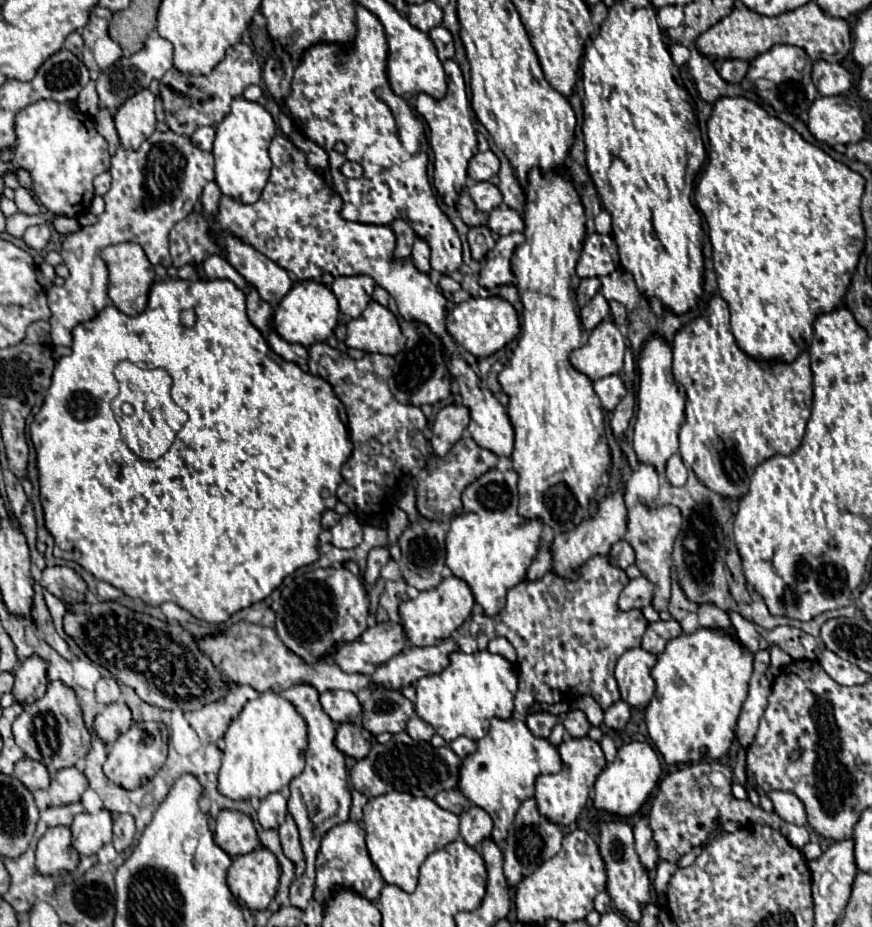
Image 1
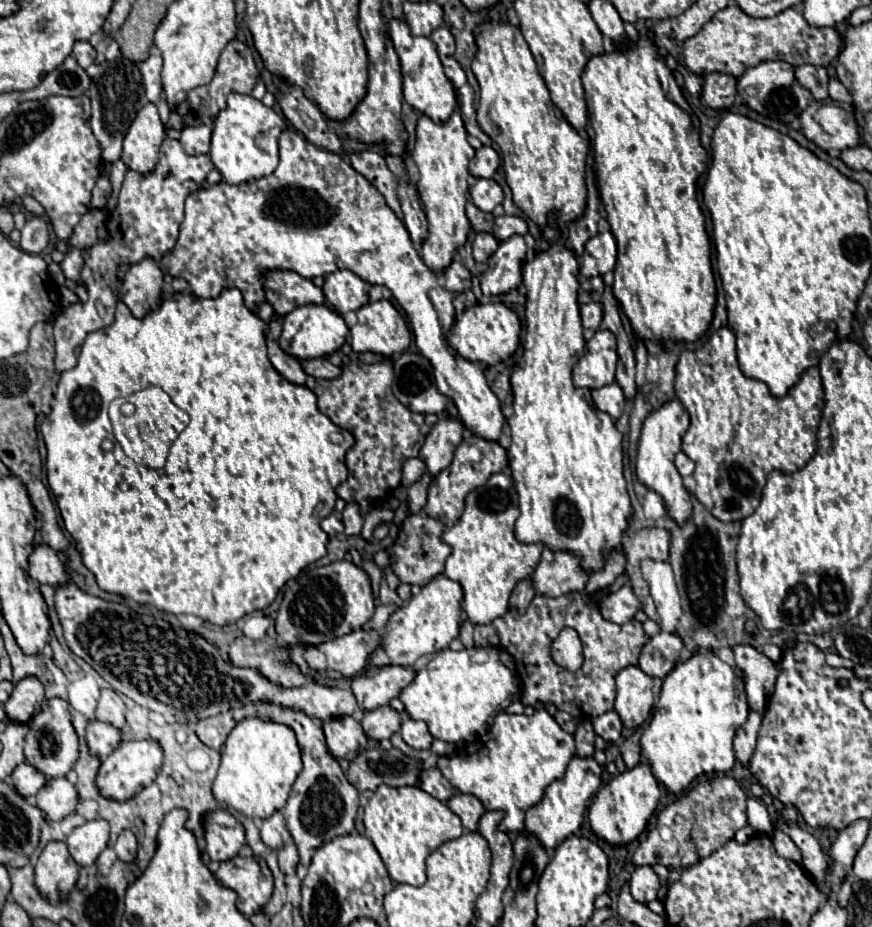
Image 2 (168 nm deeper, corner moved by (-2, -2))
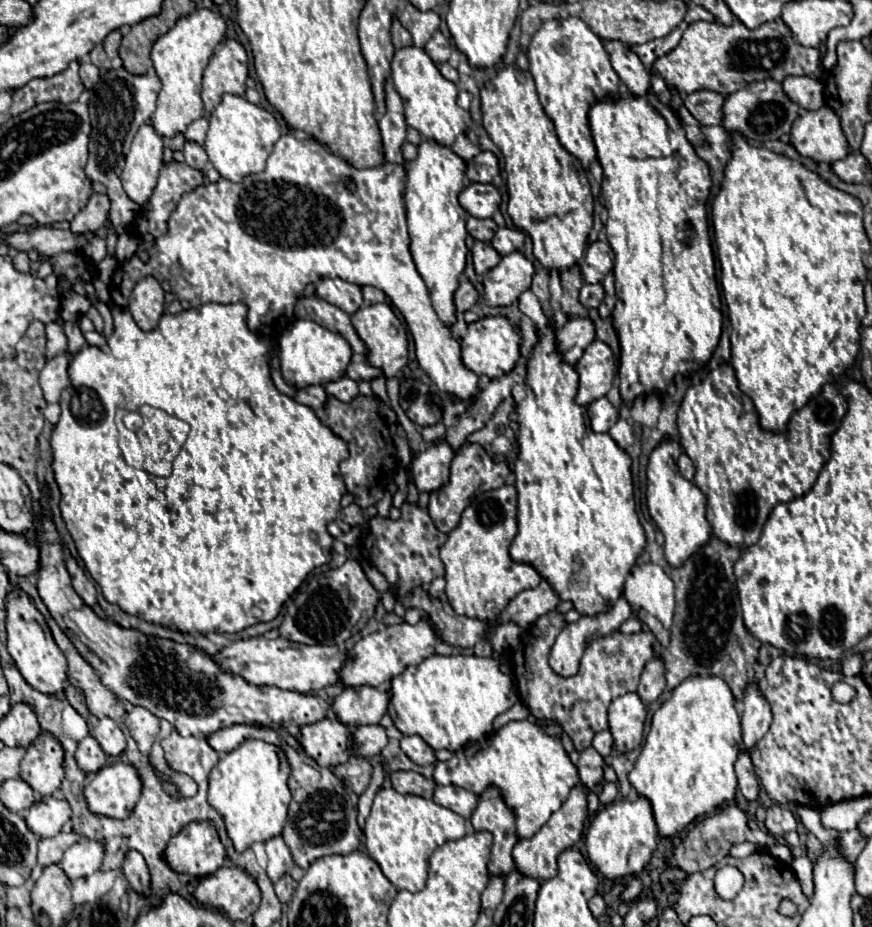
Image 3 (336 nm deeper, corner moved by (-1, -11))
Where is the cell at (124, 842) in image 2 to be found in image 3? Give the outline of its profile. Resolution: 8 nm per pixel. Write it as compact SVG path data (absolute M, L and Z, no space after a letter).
M130 850L126 854L122 872L126 876L126 880L130 882L130 886L142 894L142 896L150 896L150 876L148 876L148 866L142 858L142 854L138 854L136 850Z

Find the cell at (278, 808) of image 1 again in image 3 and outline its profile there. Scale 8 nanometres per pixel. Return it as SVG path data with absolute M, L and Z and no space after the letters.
M282 836L270 838L264 846L266 846L266 854L268 854L268 866L266 866L268 878L272 882L276 882L276 880L280 880L280 876L290 874L290 870L294 868L294 862L292 862L290 850L284 844Z

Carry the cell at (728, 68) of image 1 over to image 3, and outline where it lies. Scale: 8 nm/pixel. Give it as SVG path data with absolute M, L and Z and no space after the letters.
M698 90L684 98L686 108L702 126L722 124L722 104L724 96L710 90Z

